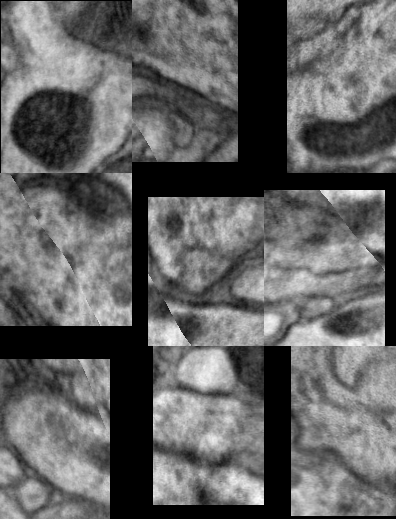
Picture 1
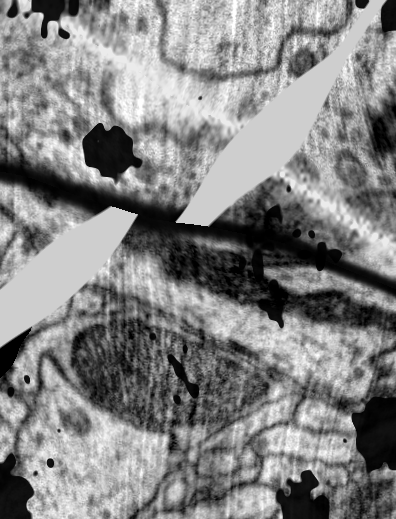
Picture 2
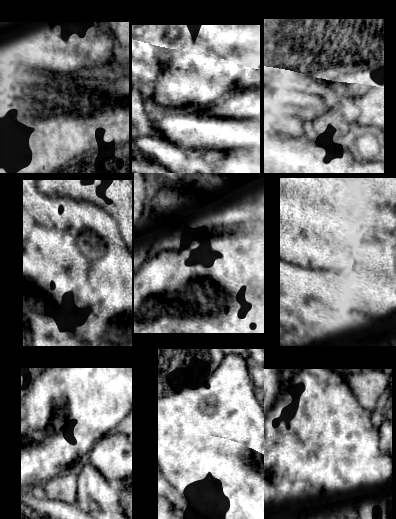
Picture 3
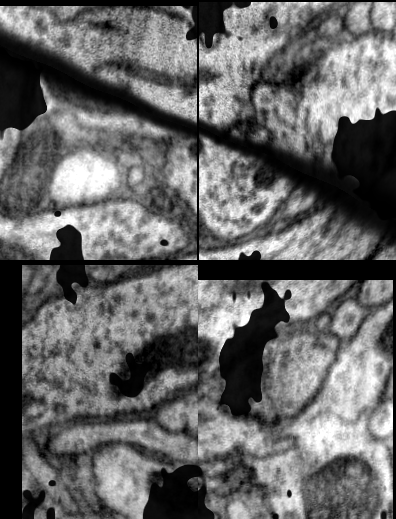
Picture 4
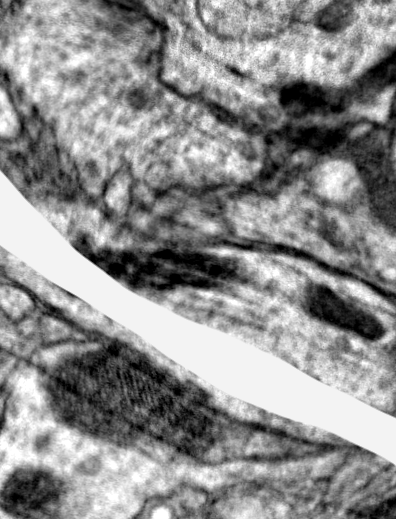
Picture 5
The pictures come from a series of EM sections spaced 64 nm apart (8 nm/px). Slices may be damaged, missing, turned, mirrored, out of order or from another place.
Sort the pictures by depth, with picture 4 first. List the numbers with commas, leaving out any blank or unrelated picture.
4, 1, 5, 3, 2

